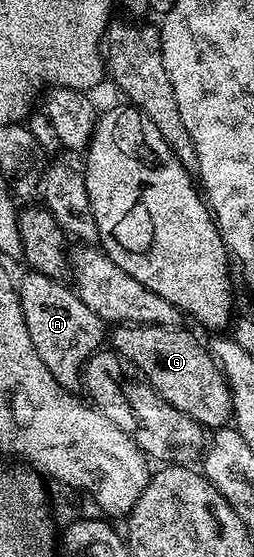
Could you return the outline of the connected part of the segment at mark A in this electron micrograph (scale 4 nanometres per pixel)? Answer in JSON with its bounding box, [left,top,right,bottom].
[17,271,105,389]

